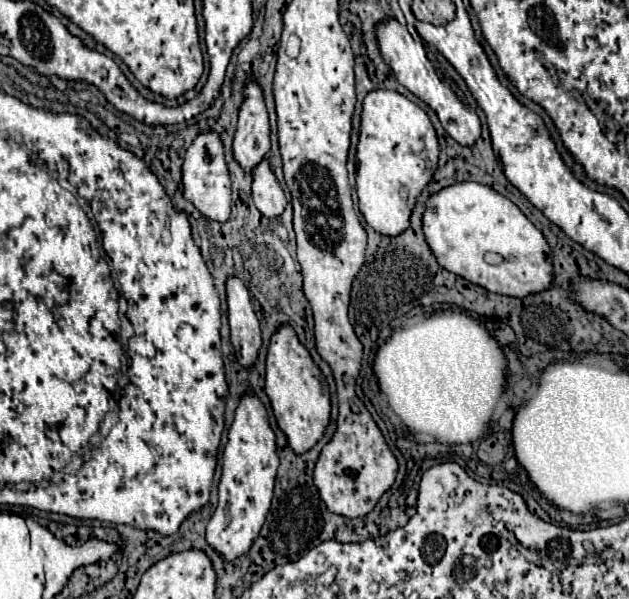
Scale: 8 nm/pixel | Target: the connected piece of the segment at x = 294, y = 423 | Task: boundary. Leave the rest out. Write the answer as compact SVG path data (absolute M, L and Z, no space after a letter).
M281 325L269 341L267 353L267 377L265 377L265 393L271 399L273 413L277 417L279 427L285 431L289 447L295 453L309 451L321 437L329 423L329 387L323 379L321 369L299 341L295 329L291 325Z

